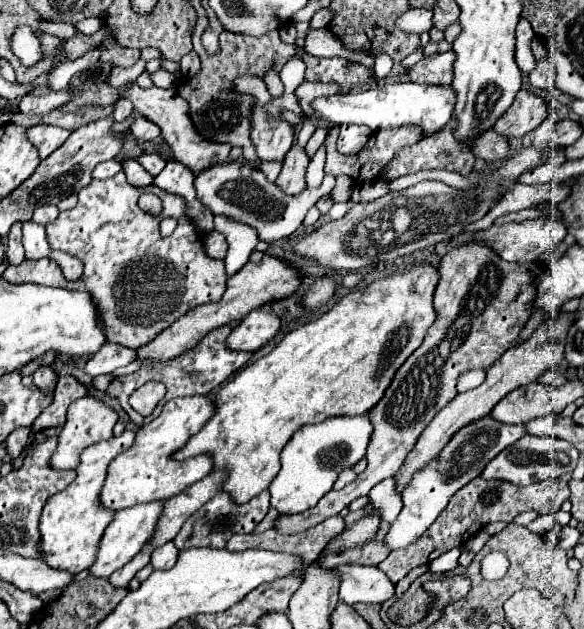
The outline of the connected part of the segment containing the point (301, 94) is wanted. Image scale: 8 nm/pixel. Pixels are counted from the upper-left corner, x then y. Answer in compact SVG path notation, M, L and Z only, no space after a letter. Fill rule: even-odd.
M302 82L296 88L296 94L300 98L300 106L302 106L302 110L306 110L304 112L306 116L314 114L314 108L312 108L312 100L314 98L330 96L330 94L336 94L336 92L338 92L336 84L320 84L320 82Z

